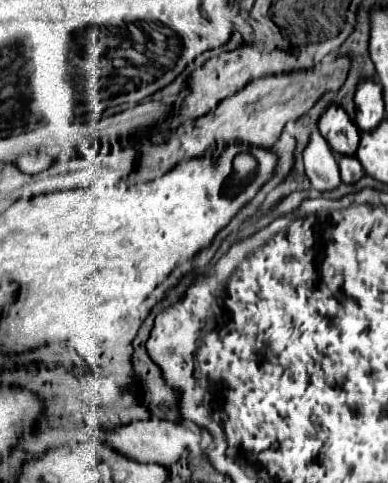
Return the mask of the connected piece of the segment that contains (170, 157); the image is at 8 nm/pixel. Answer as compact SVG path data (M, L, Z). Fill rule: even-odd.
M331 52L329 56L323 58L317 70L307 68L307 70L281 72L281 74L271 74L271 76L263 76L263 78L249 82L241 92L237 92L231 98L225 98L215 108L215 112L209 112L195 120L187 120L183 128L179 126L171 134L169 142L165 142L165 146L141 146L139 148L141 166L137 174L129 176L129 184L149 182L169 172L181 160L205 154L205 150L217 142L249 142L255 146L273 146L277 138L281 136L283 126L289 120L299 120L303 114L307 114L317 104L317 100L325 92L339 90L345 84L349 68L351 68L351 54ZM271 94L277 98L273 102L265 102L265 98L269 98Z

